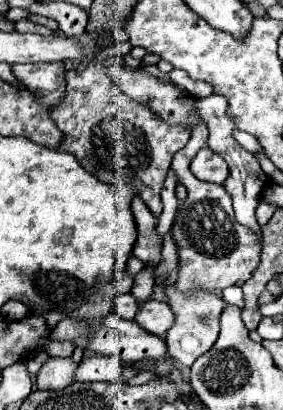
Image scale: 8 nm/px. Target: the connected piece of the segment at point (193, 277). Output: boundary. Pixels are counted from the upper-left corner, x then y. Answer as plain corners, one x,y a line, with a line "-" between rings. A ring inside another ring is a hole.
197,124
191,132
189,144
181,152
177,152
171,164
181,184
187,188
187,198
177,208
171,226
171,236
177,244
177,256
179,256
179,272
177,272
175,288
181,292
187,290
221,292
227,286
241,286
251,278
251,272
255,270
257,260
261,256
259,234
249,232
249,228
237,224
231,208
231,196
225,192
225,188
209,182
201,182
189,172
191,160
207,144
207,138
209,138
209,130
205,128
205,124

